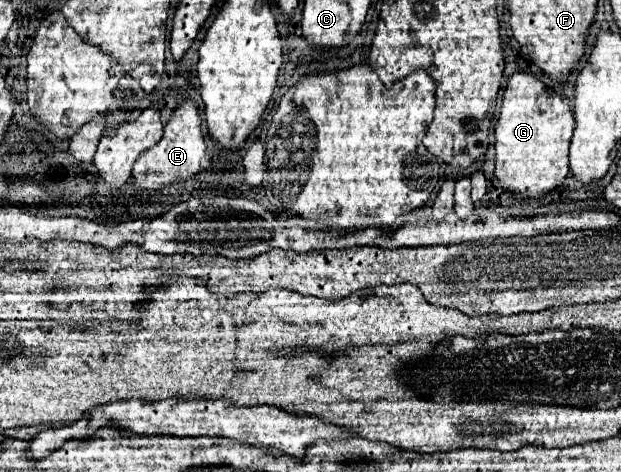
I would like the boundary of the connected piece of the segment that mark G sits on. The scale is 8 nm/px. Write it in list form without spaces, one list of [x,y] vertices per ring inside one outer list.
[[[516,70],[506,84],[500,118],[494,128],[494,162],[502,188],[514,192],[518,198],[538,198],[558,188],[570,172],[568,146],[572,130],[574,116],[568,98],[550,90],[532,72]]]

